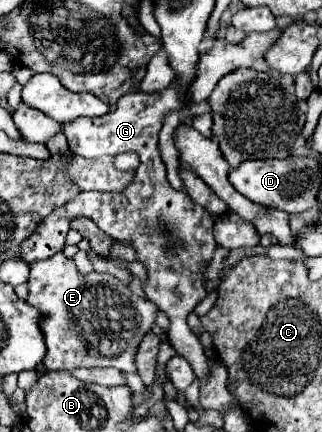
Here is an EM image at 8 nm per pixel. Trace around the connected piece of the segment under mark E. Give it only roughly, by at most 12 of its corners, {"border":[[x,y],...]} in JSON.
{"border":[[37,260],[27,304],[41,314],[47,370],[113,366],[159,308],[109,274]]}

